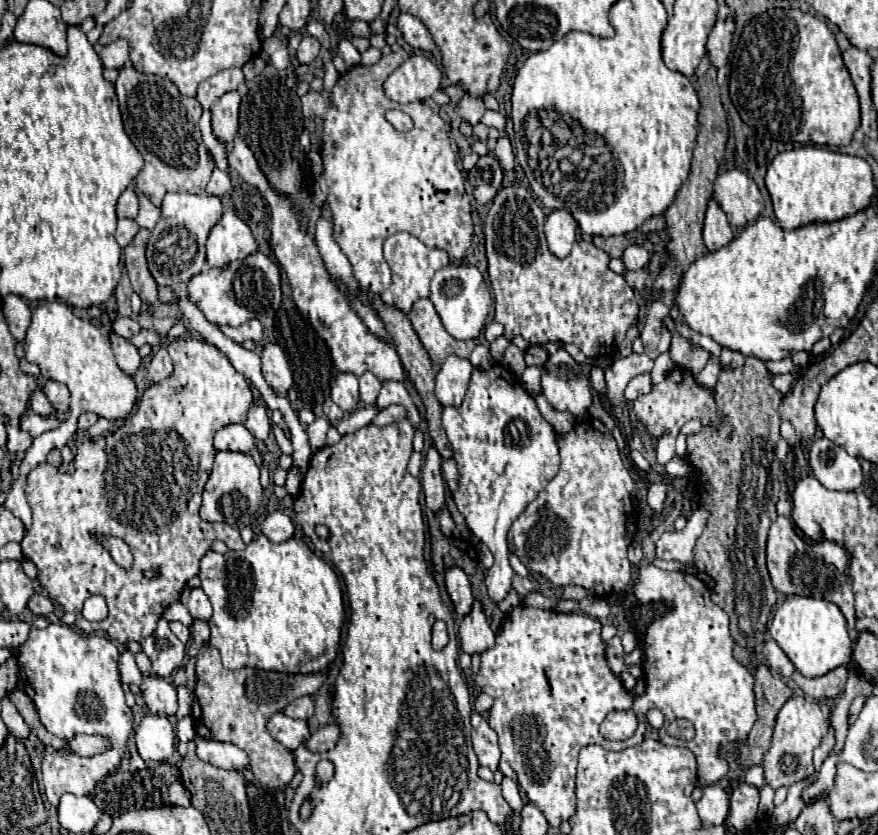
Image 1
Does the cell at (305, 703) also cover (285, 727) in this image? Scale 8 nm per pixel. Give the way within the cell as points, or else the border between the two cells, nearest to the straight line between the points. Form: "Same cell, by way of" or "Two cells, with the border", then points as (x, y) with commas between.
Two cells, with the border (284, 711), (284, 714), (286, 714), (286, 716), (289, 716), (290, 718), (306, 721)

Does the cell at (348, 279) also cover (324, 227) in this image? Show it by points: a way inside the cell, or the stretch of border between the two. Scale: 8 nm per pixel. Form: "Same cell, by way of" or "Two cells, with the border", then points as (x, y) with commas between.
Same cell, by way of (342, 270)

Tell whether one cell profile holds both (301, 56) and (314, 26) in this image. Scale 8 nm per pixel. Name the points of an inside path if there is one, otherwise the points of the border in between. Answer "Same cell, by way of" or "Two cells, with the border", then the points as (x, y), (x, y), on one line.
Two cells, with the border (304, 34), (317, 38), (323, 50)

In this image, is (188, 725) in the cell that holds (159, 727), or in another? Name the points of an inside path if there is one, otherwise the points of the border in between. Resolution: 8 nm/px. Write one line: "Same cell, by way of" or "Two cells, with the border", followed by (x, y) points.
Two cells, with the border (174, 722), (174, 727), (177, 733), (177, 742)

